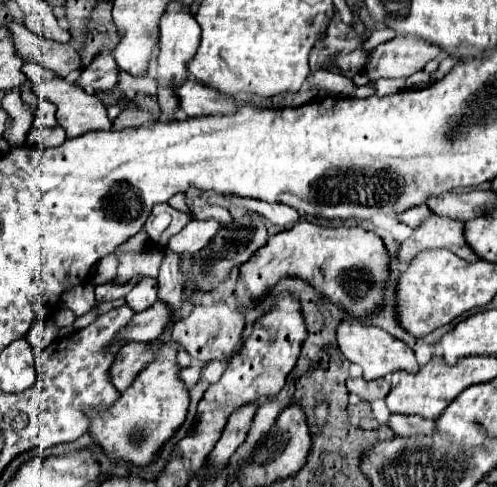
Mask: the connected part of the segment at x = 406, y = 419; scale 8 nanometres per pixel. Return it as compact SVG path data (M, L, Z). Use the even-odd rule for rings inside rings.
M392 415L388 425L398 435L430 435L430 431L434 431L434 421L418 415Z

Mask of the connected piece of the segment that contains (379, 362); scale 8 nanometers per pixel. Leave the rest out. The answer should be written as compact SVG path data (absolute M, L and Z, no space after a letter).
M344 321L338 327L338 347L346 355L348 361L362 365L364 379L368 379L368 381L378 379L378 377L386 377L388 373L394 373L394 371L416 373L420 369L414 351L404 341L392 337L390 333L386 333L380 327L368 327L368 325Z

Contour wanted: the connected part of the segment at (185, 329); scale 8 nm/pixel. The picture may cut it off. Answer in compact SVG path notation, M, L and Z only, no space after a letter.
M212 303L212 305L196 305L192 313L178 323L172 325L172 339L184 347L190 357L208 363L212 359L226 359L238 351L238 341L244 329L244 315L242 311L228 307L226 303Z

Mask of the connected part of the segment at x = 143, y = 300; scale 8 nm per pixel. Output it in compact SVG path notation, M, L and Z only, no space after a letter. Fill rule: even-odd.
M140 279L134 289L126 295L126 303L136 311L144 311L154 305L158 299L158 281L156 279Z

